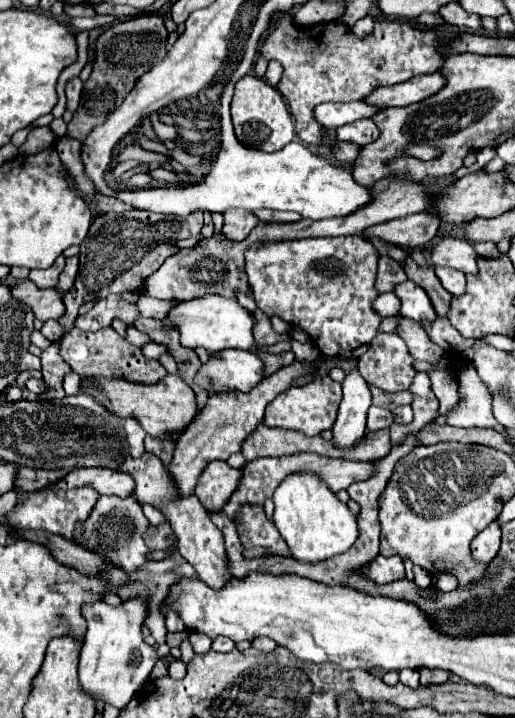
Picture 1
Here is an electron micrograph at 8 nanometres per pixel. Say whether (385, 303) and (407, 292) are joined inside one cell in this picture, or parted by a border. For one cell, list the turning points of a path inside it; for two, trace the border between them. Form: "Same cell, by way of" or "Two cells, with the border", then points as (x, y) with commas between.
Two cells, with the border (393, 293), (396, 293), (398, 295), (398, 298), (400, 298), (401, 300), (400, 315)

